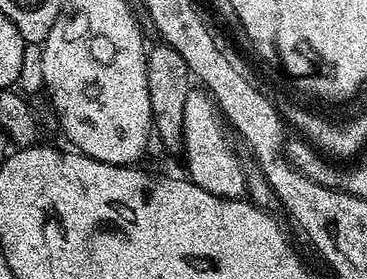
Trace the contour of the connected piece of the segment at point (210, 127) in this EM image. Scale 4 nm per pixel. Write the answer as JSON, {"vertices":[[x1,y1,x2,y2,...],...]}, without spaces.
{"vertices":[[193,89,192,95,186,100,186,116,184,117,184,148,182,157,188,161,187,177,194,184,198,184,198,188,206,188,206,192,210,192,214,196,222,196,223,198,244,198,246,187,248,185,248,174,244,166,240,163,240,158,236,155,236,150,232,147,232,142,228,139,229,131,226,129,226,122,219,110,216,108,215,102,203,89]]}

